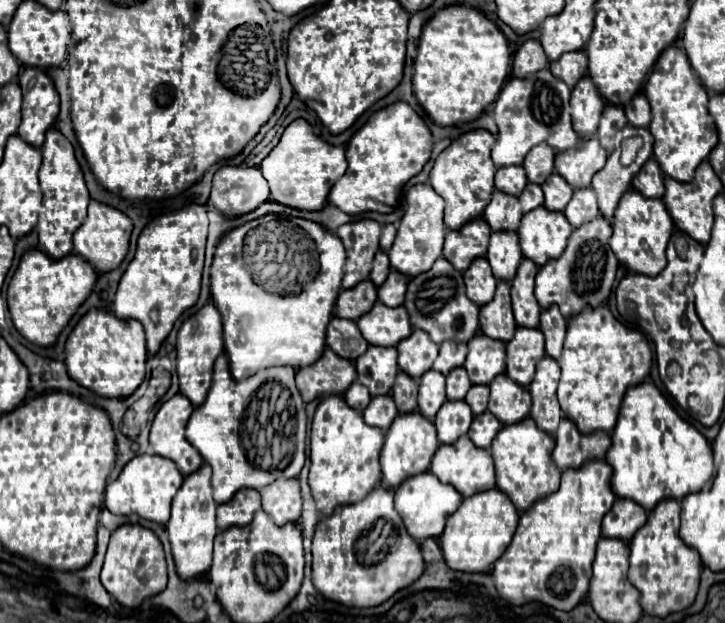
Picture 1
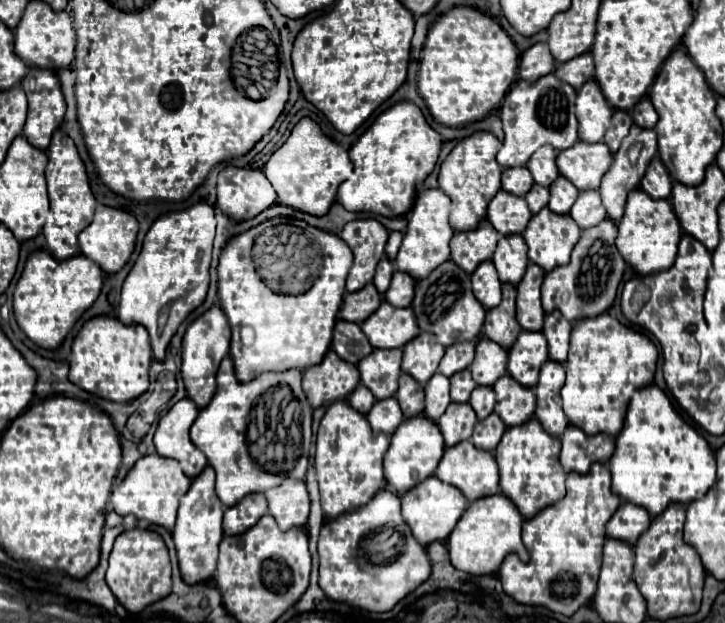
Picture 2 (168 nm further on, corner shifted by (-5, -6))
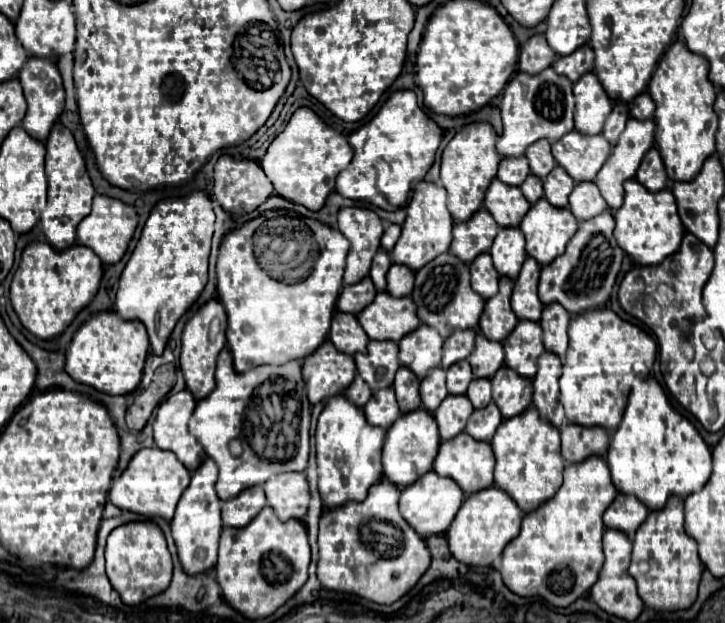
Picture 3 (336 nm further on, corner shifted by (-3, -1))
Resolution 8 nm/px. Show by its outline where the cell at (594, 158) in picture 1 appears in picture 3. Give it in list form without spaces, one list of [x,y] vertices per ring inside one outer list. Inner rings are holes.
[[[577,130],[565,134],[553,144],[553,156],[557,164],[563,166],[575,182],[595,180],[609,152],[611,144],[603,138],[603,134],[587,136]]]

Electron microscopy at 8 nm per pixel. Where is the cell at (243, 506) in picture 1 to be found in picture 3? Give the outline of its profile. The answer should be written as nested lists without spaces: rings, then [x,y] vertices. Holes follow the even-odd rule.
[[[251,486],[247,490],[243,490],[239,496],[223,502],[223,510],[221,510],[223,524],[233,526],[233,528],[243,528],[259,514],[259,510],[265,504],[267,502],[265,502],[263,488]]]

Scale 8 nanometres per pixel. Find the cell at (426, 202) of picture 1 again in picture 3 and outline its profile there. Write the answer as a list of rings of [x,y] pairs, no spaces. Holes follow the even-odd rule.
[[[419,182],[413,190],[411,202],[407,204],[407,218],[401,230],[401,238],[391,250],[391,260],[395,264],[405,264],[411,270],[423,268],[427,262],[449,250],[451,244],[453,218],[447,210],[447,192],[443,186],[433,182]]]

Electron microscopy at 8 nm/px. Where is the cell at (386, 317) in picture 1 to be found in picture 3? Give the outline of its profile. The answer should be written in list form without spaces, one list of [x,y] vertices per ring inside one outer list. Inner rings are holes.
[[[377,292],[375,300],[357,314],[357,320],[371,340],[399,342],[419,326],[415,302],[409,296],[395,298],[387,292]]]

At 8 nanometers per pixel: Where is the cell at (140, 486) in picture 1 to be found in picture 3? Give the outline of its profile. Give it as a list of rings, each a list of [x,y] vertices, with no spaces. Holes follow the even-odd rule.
[[[141,448],[129,462],[127,470],[113,480],[109,490],[109,502],[121,510],[129,510],[143,516],[161,516],[171,520],[183,490],[189,486],[189,470],[177,460],[173,452],[153,448]]]

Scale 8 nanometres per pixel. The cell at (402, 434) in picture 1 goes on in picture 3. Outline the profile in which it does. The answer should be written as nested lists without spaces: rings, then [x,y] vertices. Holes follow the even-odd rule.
[[[417,408],[413,412],[403,414],[393,422],[393,426],[387,430],[385,446],[383,446],[383,474],[395,484],[395,486],[409,486],[423,474],[427,474],[433,466],[437,448],[439,448],[439,430],[435,418],[423,410]]]

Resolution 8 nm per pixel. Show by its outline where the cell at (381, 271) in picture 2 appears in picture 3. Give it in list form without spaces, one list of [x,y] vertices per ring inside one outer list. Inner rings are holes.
[[[381,248],[381,250],[375,254],[375,258],[373,258],[373,264],[371,264],[371,272],[369,272],[369,276],[371,276],[371,280],[375,282],[375,288],[377,288],[379,292],[383,292],[383,290],[385,290],[385,286],[387,286],[387,282],[385,282],[385,276],[387,276],[387,270],[389,270],[389,266],[391,266],[389,252]]]

